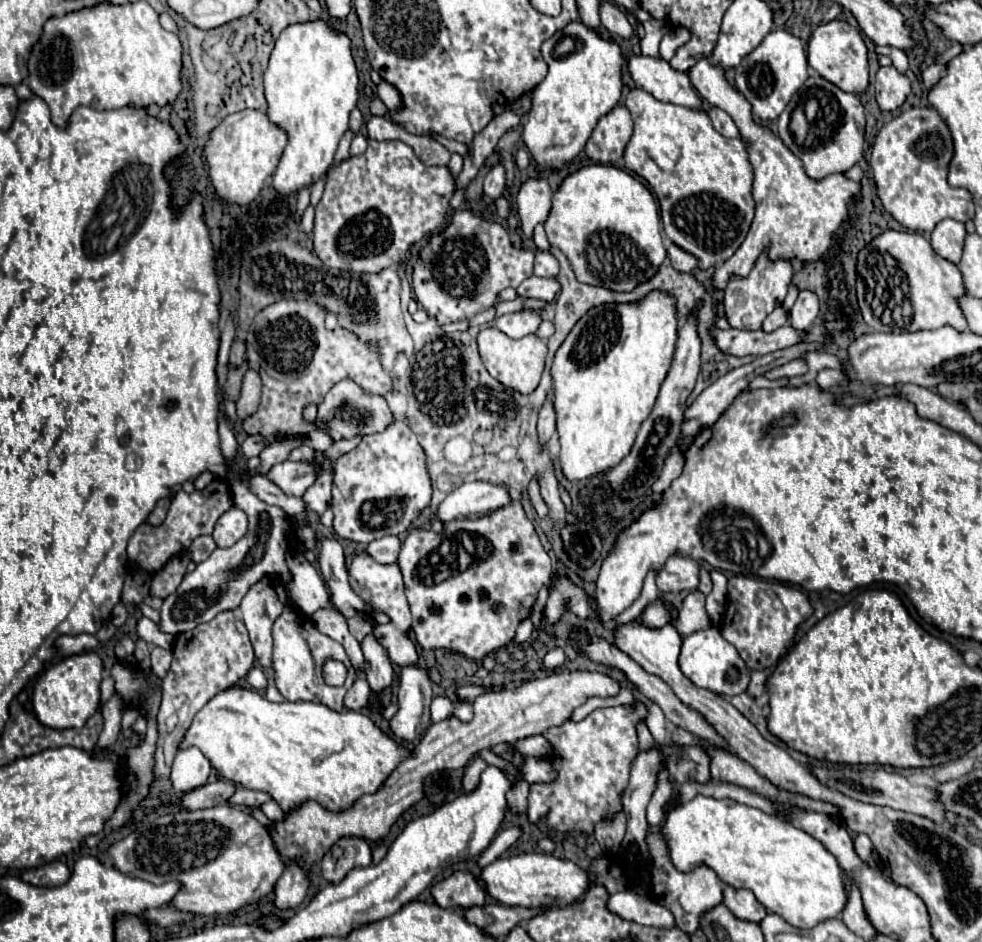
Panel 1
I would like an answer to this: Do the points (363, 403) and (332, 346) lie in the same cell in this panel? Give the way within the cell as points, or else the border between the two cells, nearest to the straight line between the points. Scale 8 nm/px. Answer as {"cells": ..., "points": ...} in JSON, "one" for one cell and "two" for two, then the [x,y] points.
{"cells":"two","points":[[318,405],[320,405],[321,399],[324,399],[324,396],[334,384],[345,379],[353,380],[370,394],[384,397]]}

